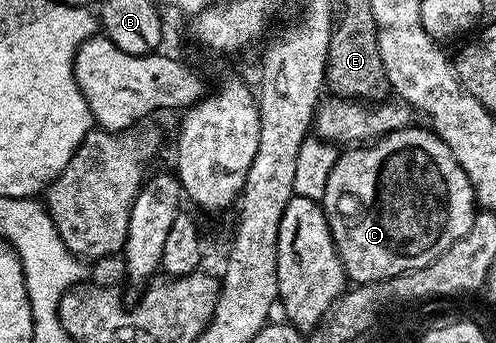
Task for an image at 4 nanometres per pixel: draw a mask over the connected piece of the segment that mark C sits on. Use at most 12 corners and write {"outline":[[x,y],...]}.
{"outline":[[428,127],[338,155],[319,201],[345,275],[377,284],[472,228]]}

